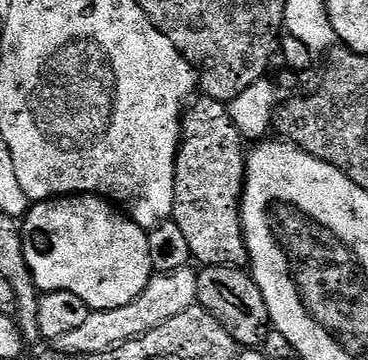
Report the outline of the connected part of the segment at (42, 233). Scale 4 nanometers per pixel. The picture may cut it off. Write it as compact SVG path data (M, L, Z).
M77 194L34 203L22 219L21 233L25 260L40 291L73 292L73 296L81 296L92 311L121 308L137 300L137 296L141 296L141 292L145 292L151 283L153 271L149 260L148 231L141 229L105 198L94 194Z

